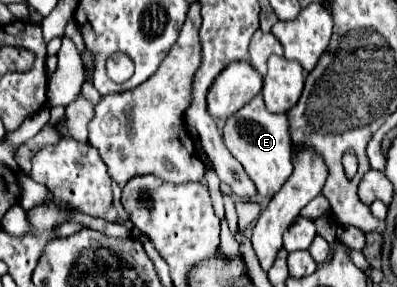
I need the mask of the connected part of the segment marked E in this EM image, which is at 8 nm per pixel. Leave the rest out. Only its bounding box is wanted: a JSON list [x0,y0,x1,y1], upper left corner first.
[224,95,294,199]

